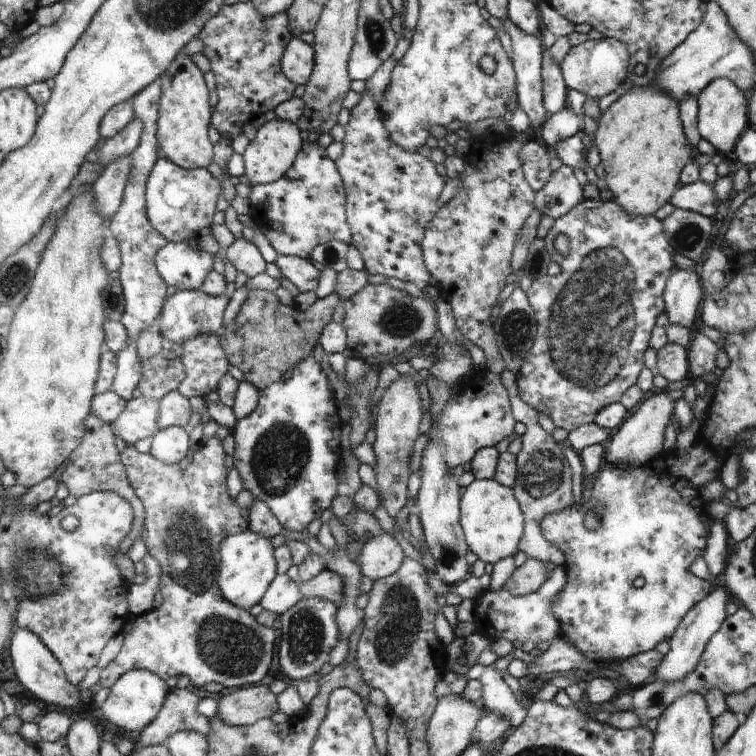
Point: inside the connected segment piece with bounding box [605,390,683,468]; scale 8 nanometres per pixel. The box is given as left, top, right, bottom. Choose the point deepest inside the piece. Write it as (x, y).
(639, 438)

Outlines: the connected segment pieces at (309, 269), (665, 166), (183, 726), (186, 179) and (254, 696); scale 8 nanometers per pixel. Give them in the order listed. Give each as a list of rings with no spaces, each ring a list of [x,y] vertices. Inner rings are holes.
[[[277,254],[275,264],[283,272],[283,278],[287,278],[289,282],[293,282],[301,292],[307,292],[307,290],[315,292],[319,288],[321,272],[307,258]]]
[[[651,84],[649,88],[629,86],[621,90],[621,96],[607,110],[601,112],[593,144],[597,146],[601,166],[605,170],[605,184],[613,192],[613,200],[621,204],[623,210],[631,216],[653,214],[661,204],[667,204],[675,194],[677,176],[681,176],[683,168],[691,162],[691,142],[681,124],[683,122],[679,114],[679,102],[655,84]]]
[[[171,688],[165,708],[159,712],[153,724],[149,724],[137,738],[139,742],[149,746],[163,746],[167,744],[177,732],[203,732],[205,736],[211,732],[211,720],[197,712],[201,698],[191,688]]]
[[[167,158],[159,160],[147,182],[147,212],[169,244],[185,244],[185,240],[193,238],[203,228],[213,226],[219,198],[221,182],[209,170],[185,170]]]
[[[269,684],[241,688],[221,700],[219,714],[231,726],[253,726],[261,720],[269,720],[279,708],[279,696],[275,696]]]

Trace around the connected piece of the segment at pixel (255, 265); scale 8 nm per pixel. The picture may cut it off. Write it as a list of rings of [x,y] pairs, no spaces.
[[[239,238],[231,248],[227,248],[227,258],[231,260],[237,272],[245,272],[249,278],[265,272],[265,266],[267,266],[257,246],[245,238]]]

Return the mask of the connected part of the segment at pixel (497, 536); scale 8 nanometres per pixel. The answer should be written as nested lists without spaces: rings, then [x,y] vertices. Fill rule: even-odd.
[[[473,480],[463,490],[461,500],[461,524],[463,536],[467,536],[467,548],[485,564],[497,564],[509,558],[517,550],[521,538],[521,506],[513,494],[513,488],[499,484],[497,480]]]

